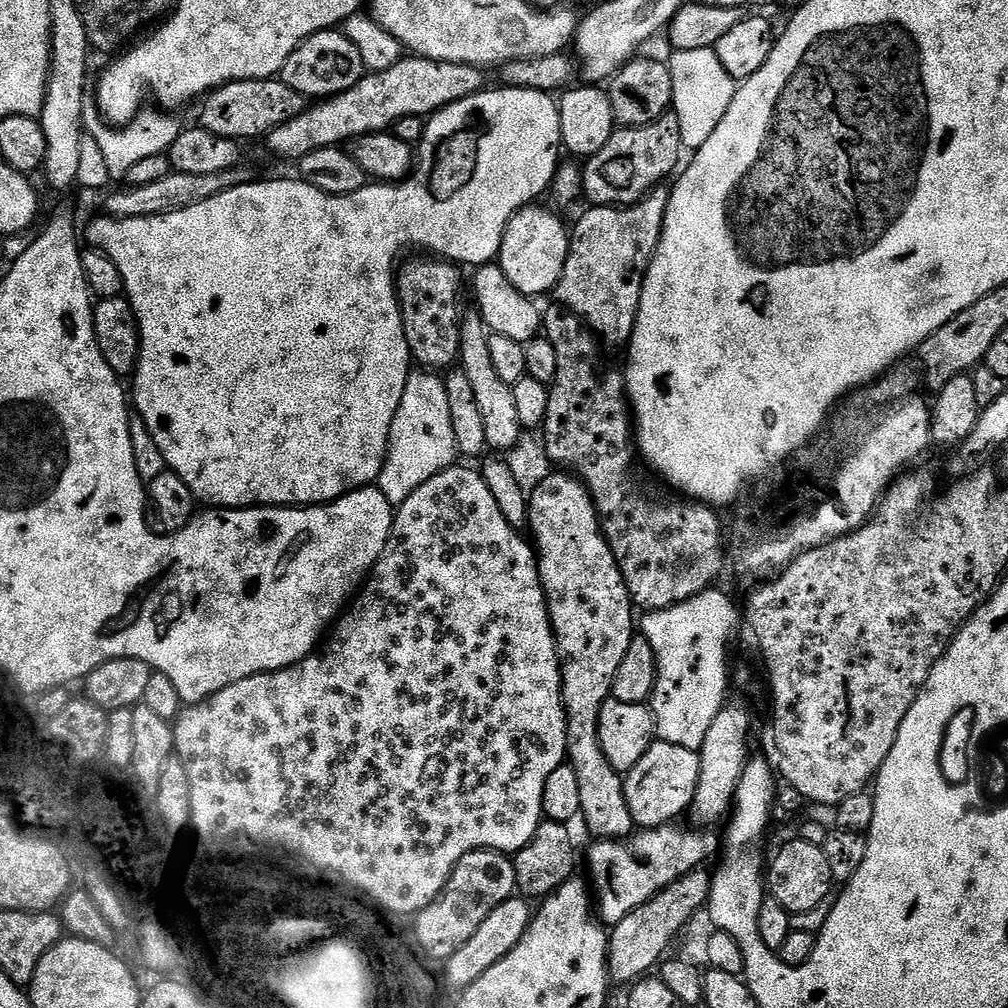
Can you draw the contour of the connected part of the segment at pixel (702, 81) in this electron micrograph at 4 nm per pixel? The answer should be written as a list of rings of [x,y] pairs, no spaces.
[[[715,48],[706,50],[675,50],[666,63],[670,70],[670,82],[674,82],[671,111],[678,118],[680,143],[685,149],[695,150],[706,146],[710,134],[718,130],[718,122],[726,118],[730,102],[734,102],[738,82],[726,74],[726,66],[718,62]]]

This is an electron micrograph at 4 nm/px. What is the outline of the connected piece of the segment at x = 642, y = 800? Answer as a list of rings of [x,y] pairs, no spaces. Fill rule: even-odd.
[[[657,739],[642,754],[638,766],[624,776],[626,806],[630,806],[633,825],[637,829],[660,828],[663,824],[679,821],[679,816],[691,807],[694,790],[700,773],[700,754],[686,750],[686,746],[674,746],[674,742]]]

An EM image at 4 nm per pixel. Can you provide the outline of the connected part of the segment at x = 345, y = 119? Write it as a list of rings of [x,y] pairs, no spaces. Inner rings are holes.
[[[405,55],[390,70],[381,72],[368,72],[350,90],[338,93],[337,96],[329,96],[321,99],[313,106],[305,107],[302,114],[290,118],[290,122],[282,122],[282,126],[274,126],[266,137],[268,148],[276,156],[284,160],[299,162],[306,158],[306,154],[314,154],[314,150],[323,148],[335,148],[344,146],[348,140],[358,138],[359,135],[370,135],[371,132],[388,132],[400,119],[420,116],[427,118],[433,112],[442,110],[454,102],[458,102],[467,96],[473,96],[475,92],[483,92],[485,69],[476,68],[473,64],[459,64],[458,62],[442,62],[441,60],[427,60],[421,56]]]

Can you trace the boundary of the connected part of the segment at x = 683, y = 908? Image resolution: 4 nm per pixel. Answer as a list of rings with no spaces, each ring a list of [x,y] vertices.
[[[704,870],[688,872],[681,880],[675,880],[669,888],[662,889],[653,900],[638,906],[638,910],[626,914],[622,922],[615,924],[608,938],[609,981],[613,985],[631,986],[649,975],[665,959],[664,951],[691,922],[692,915],[707,905],[711,885],[712,876],[704,873]]]

